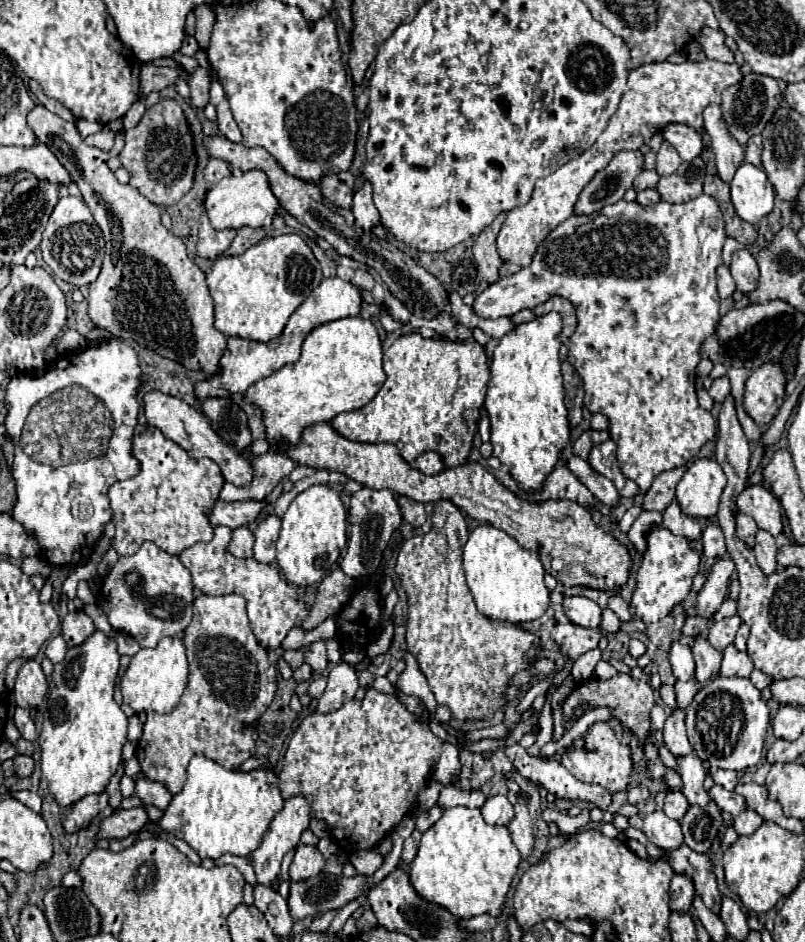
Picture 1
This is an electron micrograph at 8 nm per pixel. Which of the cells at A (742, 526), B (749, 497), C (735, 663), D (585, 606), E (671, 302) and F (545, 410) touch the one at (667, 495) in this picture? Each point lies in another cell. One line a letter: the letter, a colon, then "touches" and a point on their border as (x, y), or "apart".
A: apart
B: apart
C: apart
D: apart
E: touches (659, 474)
F: apart

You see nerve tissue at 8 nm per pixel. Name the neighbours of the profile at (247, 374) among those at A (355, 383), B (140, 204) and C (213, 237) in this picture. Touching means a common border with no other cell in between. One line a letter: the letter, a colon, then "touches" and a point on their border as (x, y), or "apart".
A: touches (300, 349)
B: touches (220, 359)
C: apart

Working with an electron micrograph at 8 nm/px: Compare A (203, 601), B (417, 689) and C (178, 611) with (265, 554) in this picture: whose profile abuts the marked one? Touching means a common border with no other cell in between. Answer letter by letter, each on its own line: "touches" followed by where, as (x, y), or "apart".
A: apart
B: apart
C: apart

